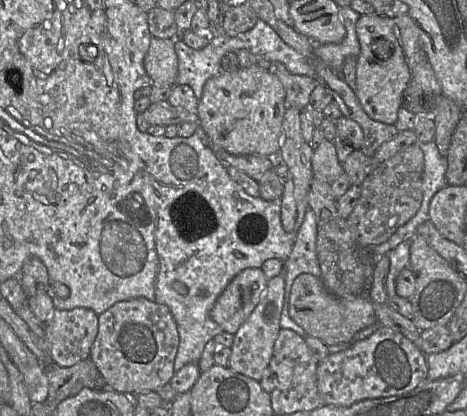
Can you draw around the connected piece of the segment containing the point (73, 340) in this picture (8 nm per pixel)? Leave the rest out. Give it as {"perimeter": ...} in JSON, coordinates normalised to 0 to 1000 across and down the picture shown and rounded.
{"perimeter":[[[120,743],[96,774],[94,822],[107,861],[133,882],[188,863],[210,800],[210,757],[195,743]]]}

